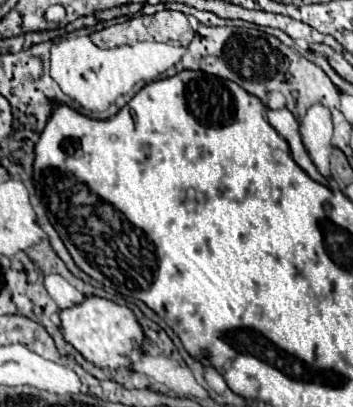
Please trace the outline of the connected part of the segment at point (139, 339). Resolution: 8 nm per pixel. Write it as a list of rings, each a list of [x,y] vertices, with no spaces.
[[[86,297],[84,303],[72,309],[64,309],[60,313],[62,319],[62,333],[64,339],[90,363],[96,367],[106,367],[110,371],[116,369],[130,369],[142,355],[144,331],[136,321],[134,313],[108,299],[100,297]]]

